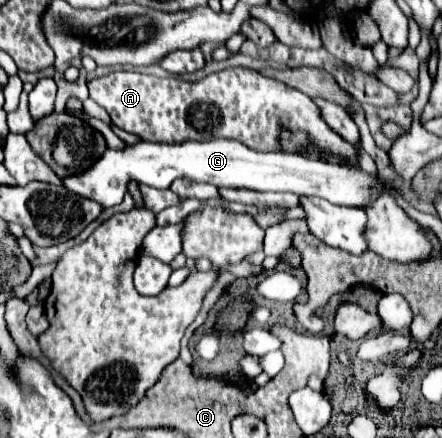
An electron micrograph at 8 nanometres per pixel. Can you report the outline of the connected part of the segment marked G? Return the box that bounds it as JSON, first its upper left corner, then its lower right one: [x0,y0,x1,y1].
[63,139,403,207]

